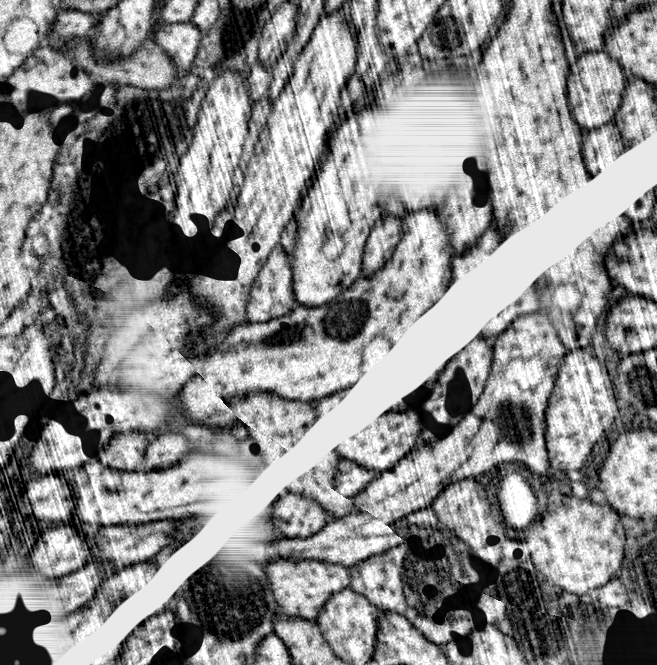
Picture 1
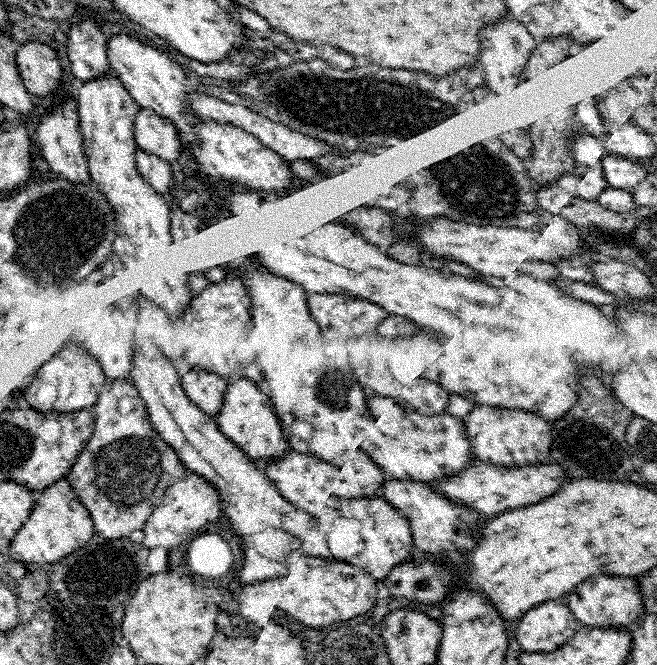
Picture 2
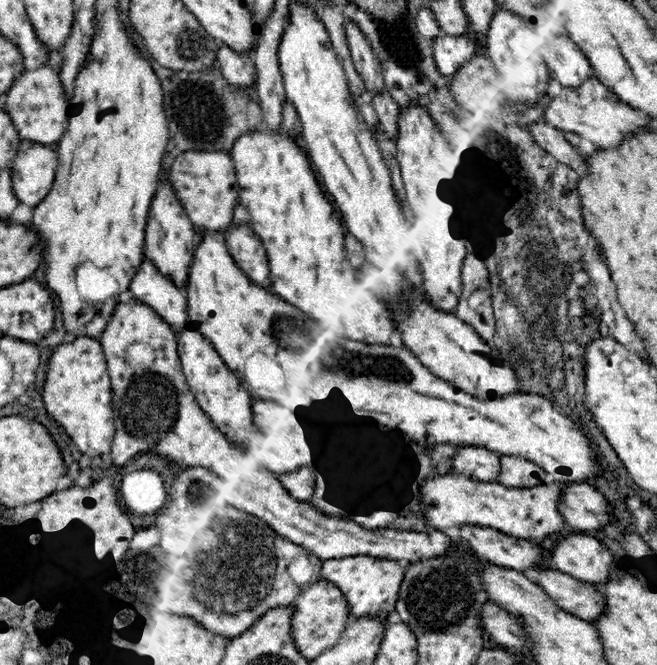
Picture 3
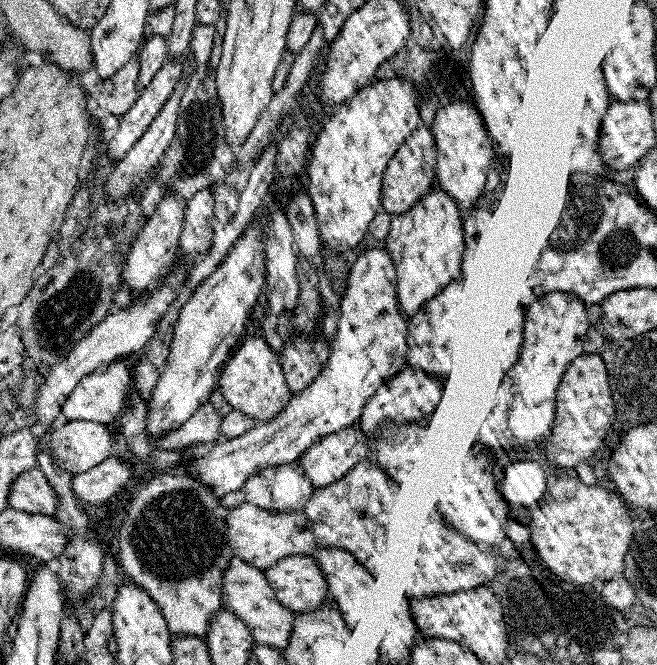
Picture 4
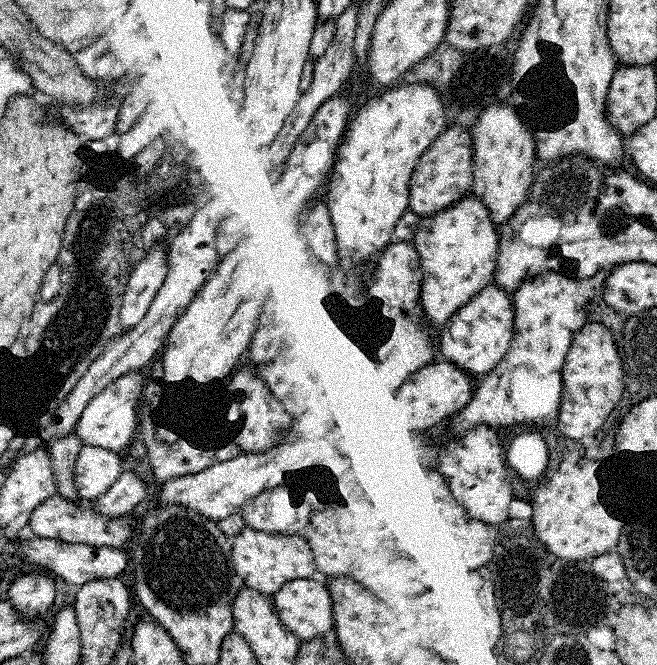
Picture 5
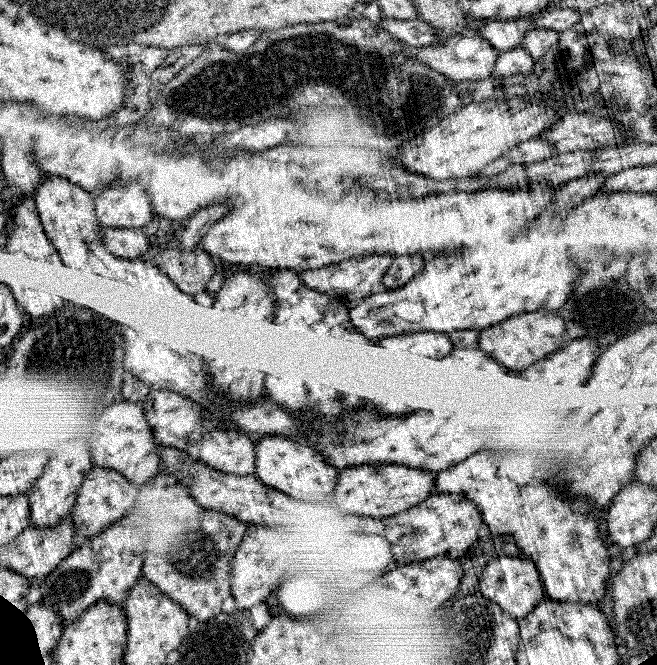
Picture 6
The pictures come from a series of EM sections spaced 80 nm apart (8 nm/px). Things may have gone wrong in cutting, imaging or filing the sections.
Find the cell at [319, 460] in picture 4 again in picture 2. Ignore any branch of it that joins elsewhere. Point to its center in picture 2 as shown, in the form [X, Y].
[206, 391]

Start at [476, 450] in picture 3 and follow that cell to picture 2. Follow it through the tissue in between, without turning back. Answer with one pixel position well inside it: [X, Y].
[158, 175]

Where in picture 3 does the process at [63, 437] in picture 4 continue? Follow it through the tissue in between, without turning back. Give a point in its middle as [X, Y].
[518, 473]

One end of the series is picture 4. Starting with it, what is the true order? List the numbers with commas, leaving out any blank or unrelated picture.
4, 5, 6, 2, 1, 3

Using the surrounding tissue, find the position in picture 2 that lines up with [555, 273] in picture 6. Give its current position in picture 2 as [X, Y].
[569, 390]

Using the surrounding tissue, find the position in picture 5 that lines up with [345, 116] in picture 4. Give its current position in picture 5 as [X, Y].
[370, 113]

